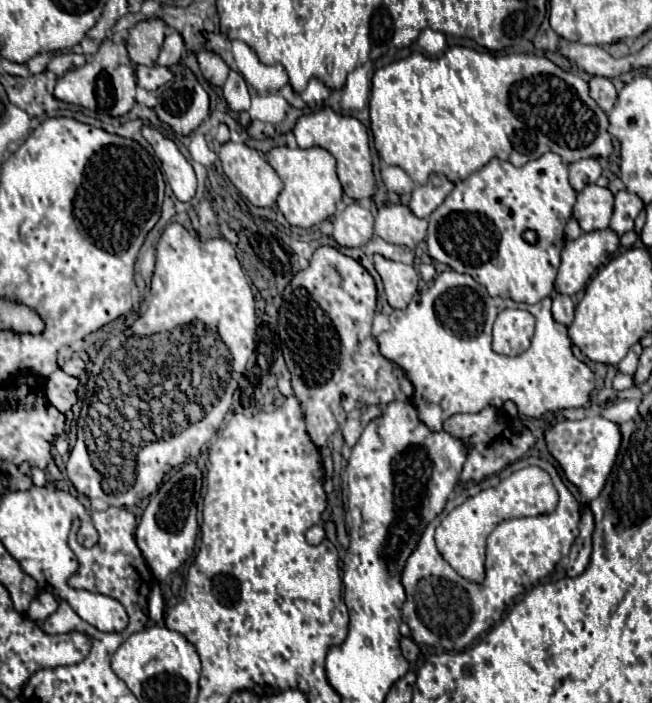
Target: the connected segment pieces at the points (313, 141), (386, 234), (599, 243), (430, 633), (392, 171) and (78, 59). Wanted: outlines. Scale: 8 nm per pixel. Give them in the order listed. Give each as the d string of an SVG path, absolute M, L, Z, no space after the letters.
M322 108L320 112L302 116L294 126L294 136L296 136L296 142L300 148L320 146L336 158L338 178L342 182L346 196L350 196L352 200L362 200L362 198L372 198L376 194L376 178L372 172L372 154L368 148L368 132L360 120L356 120L352 116L336 114L332 108Z
M392 204L378 210L374 232L388 244L402 244L414 250L426 238L428 222L416 218L408 206Z
M610 228L580 234L576 240L568 240L560 254L560 268L554 282L556 292L568 296L578 294L596 268L616 254L618 246L618 234Z
M546 462L546 472L558 490L560 500L556 510L542 516L501 522L486 544L486 574L482 582L470 582L456 570L450 570L450 564L436 550L434 528L440 524L442 516L426 526L402 572L402 584L406 588L402 620L410 626L412 640L430 646L440 644L448 652L466 650L480 634L504 616L518 594L530 590L538 580L554 570L556 562L562 558L562 552L564 556L570 552L570 546L578 534L580 506L550 462Z
M392 166L382 168L382 178L384 178L386 188L394 194L410 194L414 190L414 182L400 168L392 168Z
M68 52L68 54L56 54L50 64L48 64L48 70L54 72L58 78L64 76L68 70L74 70L76 66L84 66L86 62L86 56L82 54L74 54L74 52Z

